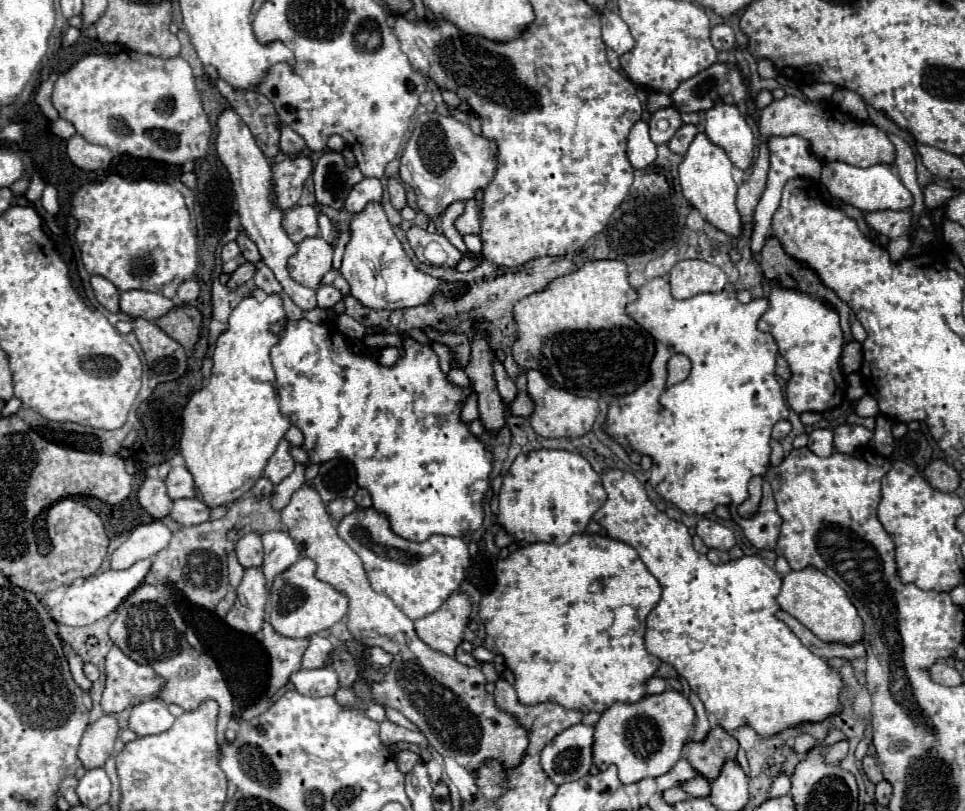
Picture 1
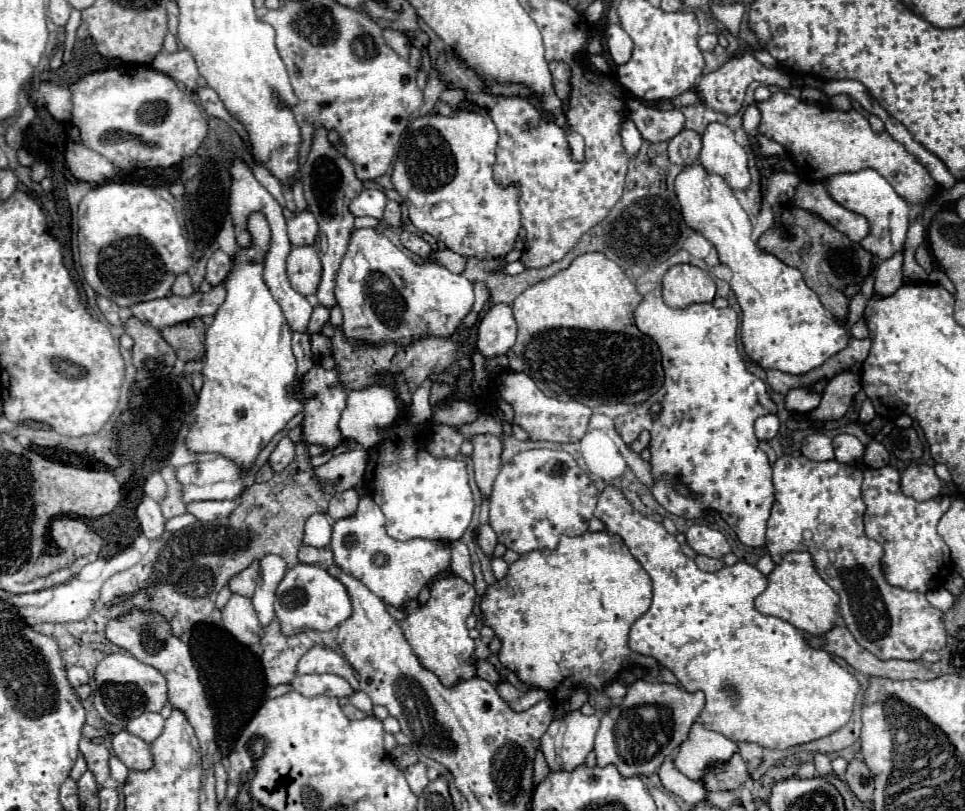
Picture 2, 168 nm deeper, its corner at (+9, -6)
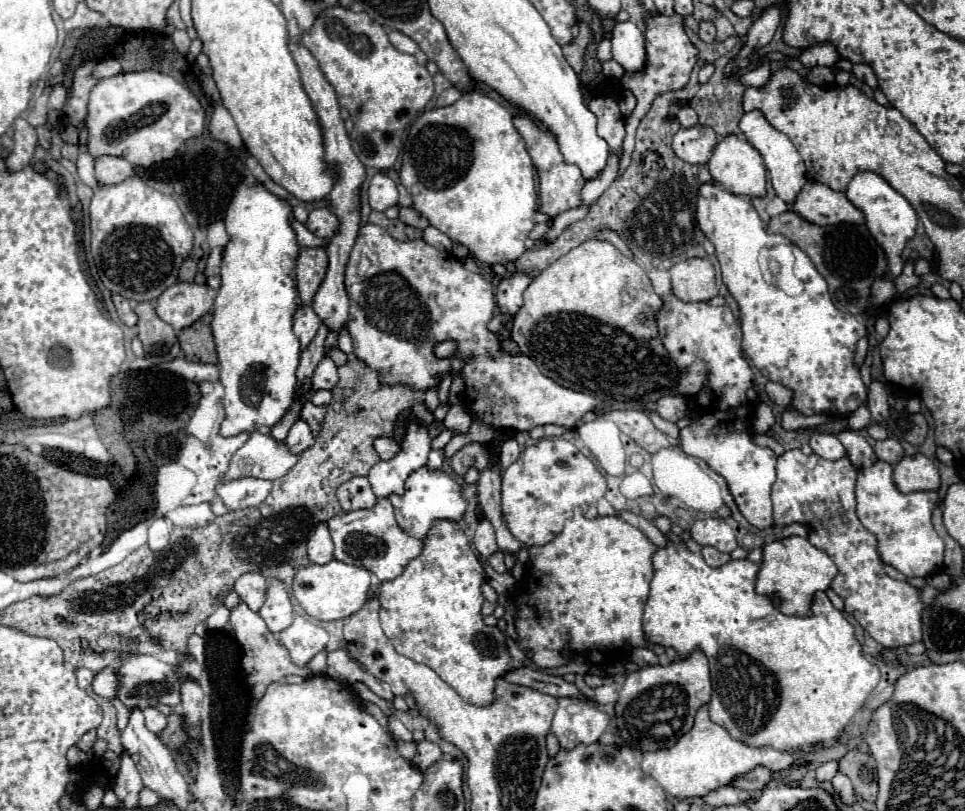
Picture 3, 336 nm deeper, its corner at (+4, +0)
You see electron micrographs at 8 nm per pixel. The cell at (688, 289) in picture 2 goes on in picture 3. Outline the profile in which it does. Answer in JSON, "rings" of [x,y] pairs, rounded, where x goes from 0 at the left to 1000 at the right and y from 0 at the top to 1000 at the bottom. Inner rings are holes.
{"rings":[[[715,318],[703,323],[694,330],[696,360],[707,372],[734,372],[744,365],[744,353],[740,348],[740,328],[736,321]]]}

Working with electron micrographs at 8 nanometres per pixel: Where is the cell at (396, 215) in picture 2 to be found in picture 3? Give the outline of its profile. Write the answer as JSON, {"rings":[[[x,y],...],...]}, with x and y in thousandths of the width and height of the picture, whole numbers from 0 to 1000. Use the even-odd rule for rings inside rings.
{"rings":[[[415,256],[415,271],[417,271],[419,276],[425,276],[425,279],[435,281],[435,284],[441,284],[441,281],[446,279],[444,271],[441,271],[439,266],[435,266],[429,256]]]}

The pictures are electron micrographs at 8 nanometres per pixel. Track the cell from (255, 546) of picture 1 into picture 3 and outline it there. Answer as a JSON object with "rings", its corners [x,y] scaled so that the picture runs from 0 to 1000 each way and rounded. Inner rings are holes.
{"rings":[[[257,705],[245,715],[242,727],[249,740],[257,745],[257,750],[261,750],[261,755],[267,755],[269,745],[274,745],[274,730],[278,727],[278,718],[269,705]]]}

